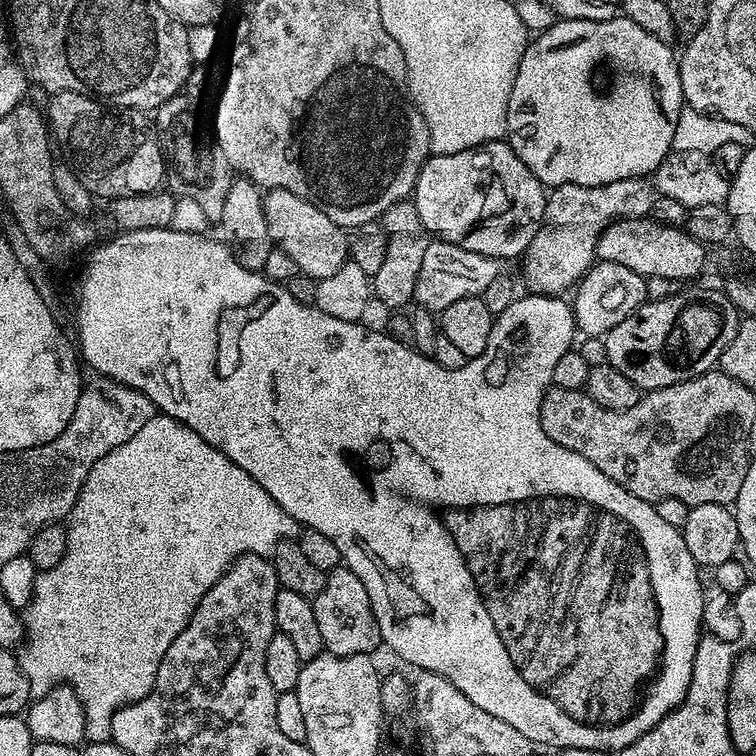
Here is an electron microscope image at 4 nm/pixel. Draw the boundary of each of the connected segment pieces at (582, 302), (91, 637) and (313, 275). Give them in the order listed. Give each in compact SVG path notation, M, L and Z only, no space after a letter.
M602 260L588 269L579 284L575 285L575 292L576 297L571 297L570 303L577 329L584 336L604 337L607 332L614 330L614 326L618 326L618 322L622 322L622 318L634 314L636 308L641 308L646 303L648 281L626 266L618 266L618 262Z
M158 414L154 418L150 418L150 422L146 422L146 426L142 426L142 430L133 432L131 438L126 442L117 444L111 448L109 452L102 458L98 458L98 462L94 462L94 466L90 470L90 474L86 478L86 482L80 491L80 497L77 498L76 504L72 507L72 512L66 517L66 535L64 537L64 553L62 554L62 562L58 562L58 566L54 566L50 570L40 572L34 582L34 594L32 601L23 609L24 617L24 634L26 639L23 641L22 647L18 652L20 661L20 669L24 671L25 678L28 679L28 685L32 691L32 696L39 698L45 696L50 689L57 686L67 686L75 690L78 698L84 707L84 717L86 718L85 737L93 744L102 744L111 741L112 738L112 719L114 714L122 706L138 702L142 698L146 698L146 694L150 694L150 690L156 684L156 675L158 674L158 666L162 662L162 658L166 654L166 650L170 650L170 642L174 642L174 638L178 638L178 634L182 634L182 630L187 626L188 619L194 614L194 610L198 606L198 602L206 594L206 590L210 590L210 586L214 586L214 582L218 582L218 578L222 578L222 574L233 562L240 556L255 554L257 556L267 557L269 552L278 546L280 540L296 540L302 531L302 526L294 518L290 518L290 514L286 514L282 510L282 506L278 506L278 502L274 502L274 498L270 498L270 494L266 494L266 490L262 490L262 486L258 486L258 482L254 482L254 478L250 478L250 474L246 474L246 470L242 470L242 466L238 466L234 462L230 462L230 458L226 458L226 454L222 454L214 446L210 446L210 442L206 442L206 438L198 438L198 434L194 434L194 430L190 430L190 426L186 426L182 422L178 422L174 418Z
M273 188L264 196L264 213L273 245L290 254L290 258L298 262L303 275L319 282L346 267L349 254L345 229L330 222L330 218L326 218L326 214L306 198L285 188Z

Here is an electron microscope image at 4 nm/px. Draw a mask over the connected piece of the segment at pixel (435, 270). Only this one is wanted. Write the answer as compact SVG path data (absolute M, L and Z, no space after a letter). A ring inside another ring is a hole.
M444 240L429 243L422 258L422 270L418 270L415 303L433 314L446 310L446 306L458 302L458 298L483 296L486 286L502 275L501 261L494 256L474 254L474 250L462 250L462 246L447 244Z

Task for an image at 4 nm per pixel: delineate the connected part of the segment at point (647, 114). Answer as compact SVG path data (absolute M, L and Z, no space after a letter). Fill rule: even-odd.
M617 14L611 20L565 20L557 19L544 32L539 33L524 49L520 65L514 78L514 86L508 103L508 134L506 142L522 158L522 162L545 186L558 184L577 184L578 186L602 186L606 182L618 182L626 178L648 178L655 173L656 167L672 151L674 126L684 111L682 78L677 53L664 44L654 34L646 34L642 26Z

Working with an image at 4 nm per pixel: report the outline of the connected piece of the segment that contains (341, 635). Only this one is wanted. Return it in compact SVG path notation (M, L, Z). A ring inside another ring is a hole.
M343 566L333 568L324 578L322 590L312 600L314 606L314 619L318 621L318 630L322 634L322 642L325 649L336 656L349 656L350 654L362 654L363 656L375 653L375 648L381 647L378 622L374 618L374 610L370 602L370 594L366 594L366 586L362 586L362 578Z

